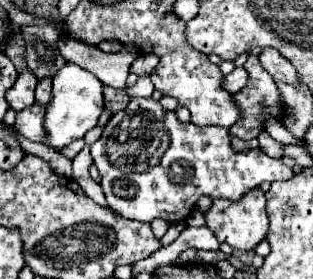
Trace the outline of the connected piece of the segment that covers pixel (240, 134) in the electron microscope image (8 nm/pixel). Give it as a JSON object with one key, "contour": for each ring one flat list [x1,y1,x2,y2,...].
{"contour":[[249,54,243,68,249,74,249,82,241,92,233,96,237,100,237,108,241,108,241,120,237,120,233,128,229,128,229,134,241,140,251,140,257,138,265,128,265,118,261,116,263,100,273,100,273,118,281,120,285,110,281,106,281,94,273,78,261,68,259,58]]}

